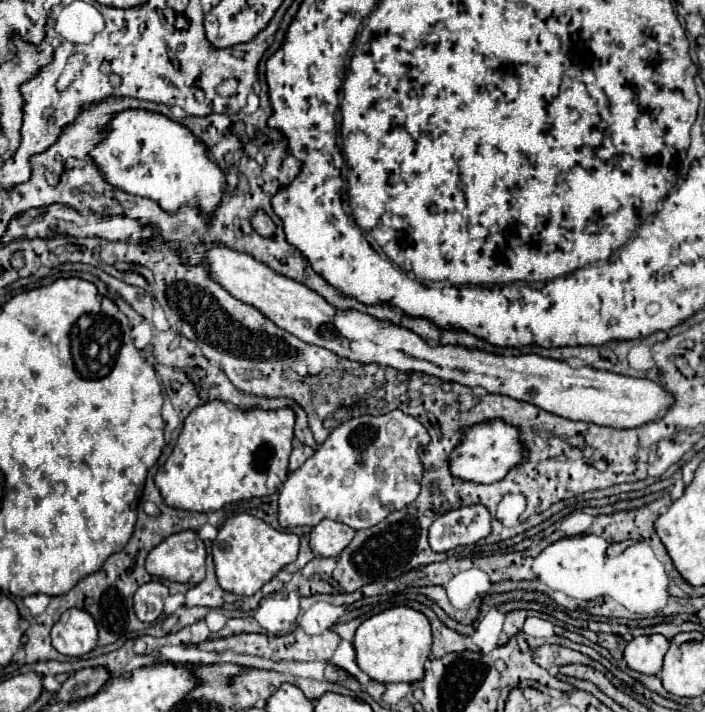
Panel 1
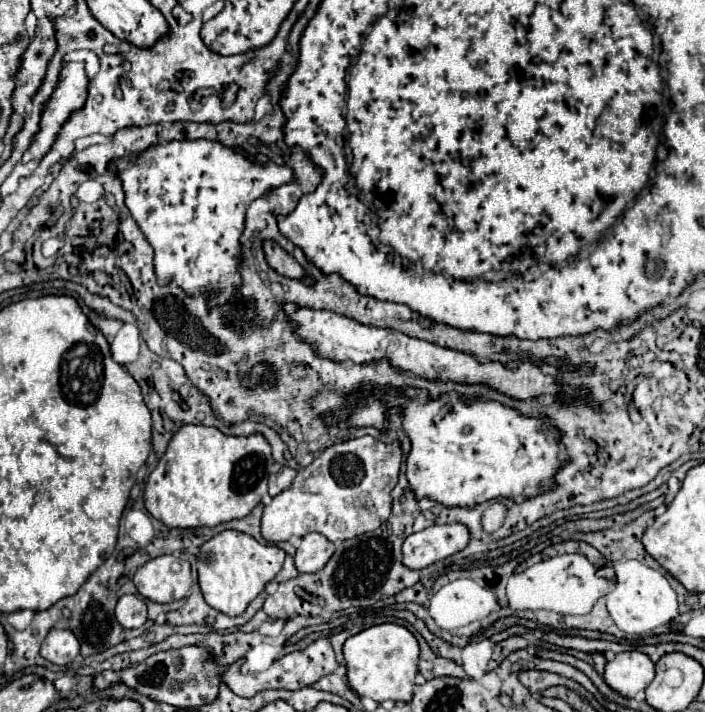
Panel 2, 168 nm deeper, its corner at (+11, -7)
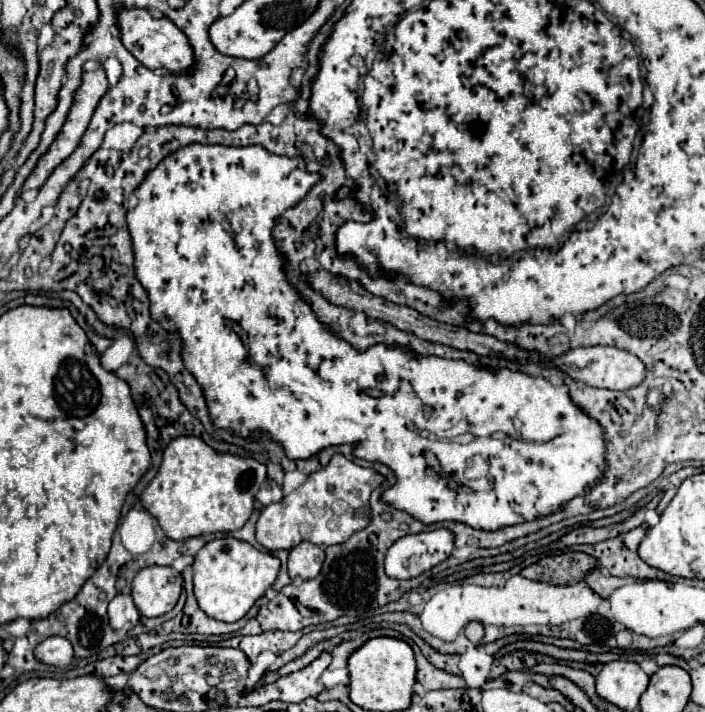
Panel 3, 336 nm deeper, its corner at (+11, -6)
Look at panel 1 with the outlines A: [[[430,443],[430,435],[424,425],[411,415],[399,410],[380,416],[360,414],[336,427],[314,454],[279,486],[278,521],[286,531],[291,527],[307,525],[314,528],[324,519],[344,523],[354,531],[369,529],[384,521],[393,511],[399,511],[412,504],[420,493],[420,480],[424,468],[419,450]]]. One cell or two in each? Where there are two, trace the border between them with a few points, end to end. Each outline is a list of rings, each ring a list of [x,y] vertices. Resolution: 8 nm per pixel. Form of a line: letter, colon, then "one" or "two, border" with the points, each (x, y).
A: one

